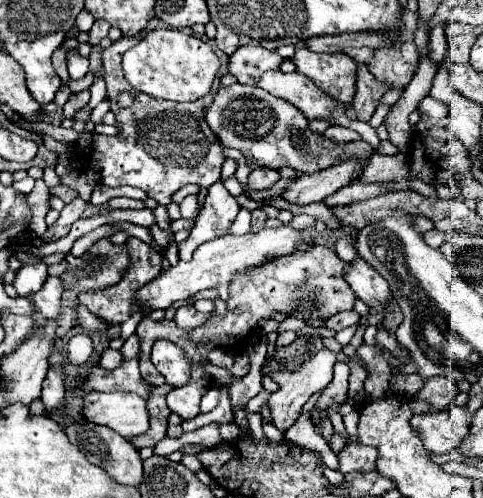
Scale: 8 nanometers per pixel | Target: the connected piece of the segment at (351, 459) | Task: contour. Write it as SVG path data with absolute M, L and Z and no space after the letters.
M350 443L350 445L338 455L340 471L342 471L344 475L346 475L346 473L352 473L352 471L358 471L358 473L374 471L374 469L376 469L376 459L378 459L378 451L376 451L374 447L354 445L354 443Z

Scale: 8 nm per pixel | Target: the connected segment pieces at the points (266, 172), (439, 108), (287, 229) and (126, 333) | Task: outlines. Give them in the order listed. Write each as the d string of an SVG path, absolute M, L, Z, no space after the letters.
M260 167L260 169L254 169L254 171L248 175L248 187L254 189L254 191L262 191L262 189L272 187L278 179L280 179L278 171Z
M424 97L422 103L418 105L418 111L422 111L424 115L434 117L438 121L446 121L446 117L448 117L448 107L444 103L432 99L432 97Z
M282 225L276 229L264 227L258 233L246 233L246 235L226 235L208 243L202 243L196 247L190 261L178 261L178 265L170 267L166 273L160 273L152 283L144 285L136 297L140 297L140 303L144 301L150 311L154 309L168 309L174 301L186 301L190 295L206 289L216 289L220 299L228 299L228 285L232 281L232 275L246 273L252 267L262 267L264 263L270 263L272 259L278 259L282 255L290 255L298 251L302 243L310 243L304 239L300 229L294 229L290 225Z
M136 311L136 315L132 315L126 323L122 323L122 335L120 335L120 339L122 339L122 341L126 341L126 339L136 331L136 325L140 323L140 319L142 319L142 317L144 317L144 311L140 311L140 313Z

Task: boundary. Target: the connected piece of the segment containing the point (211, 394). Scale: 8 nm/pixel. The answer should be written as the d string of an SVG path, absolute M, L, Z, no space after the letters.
M212 387L202 399L202 413L212 411L218 405L218 401L220 401L220 387Z

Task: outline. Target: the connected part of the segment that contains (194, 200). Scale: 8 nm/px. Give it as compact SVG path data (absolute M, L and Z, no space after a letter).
M188 195L182 203L180 203L180 211L184 219L192 219L196 221L196 211L198 211L198 197L196 195Z

